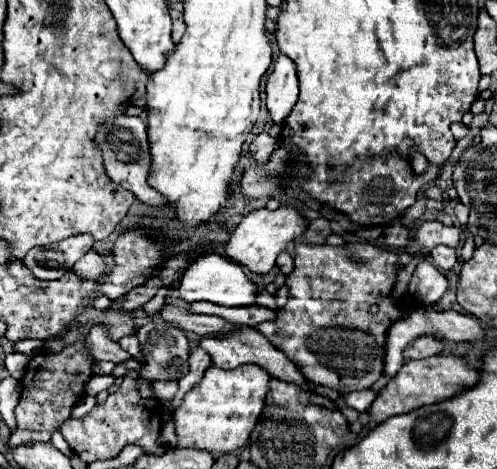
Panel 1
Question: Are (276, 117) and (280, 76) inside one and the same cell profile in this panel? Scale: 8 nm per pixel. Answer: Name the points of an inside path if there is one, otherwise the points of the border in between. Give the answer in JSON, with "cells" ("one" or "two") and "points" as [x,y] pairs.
{"cells":"one","points":[[280,111]]}

